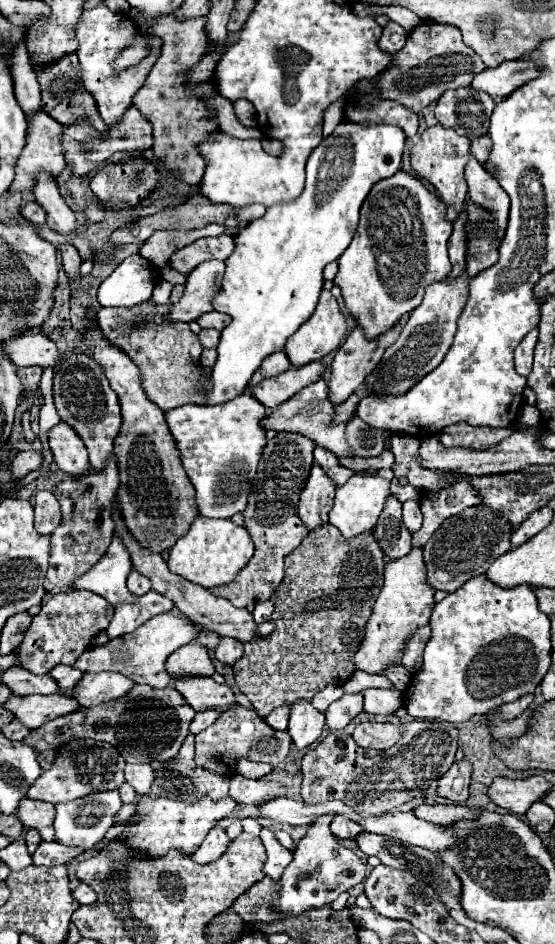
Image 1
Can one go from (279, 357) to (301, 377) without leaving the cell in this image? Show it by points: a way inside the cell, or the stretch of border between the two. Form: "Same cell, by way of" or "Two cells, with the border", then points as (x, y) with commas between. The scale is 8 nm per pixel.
Two cells, with the border (249, 387), (256, 387), (262, 380), (273, 378), (274, 376), (279, 376), (280, 374), (282, 374), (282, 372), (287, 372), (292, 367)

